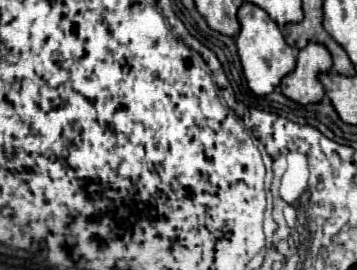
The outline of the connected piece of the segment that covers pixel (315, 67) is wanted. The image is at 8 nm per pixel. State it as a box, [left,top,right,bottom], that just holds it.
[280,44,332,104]

